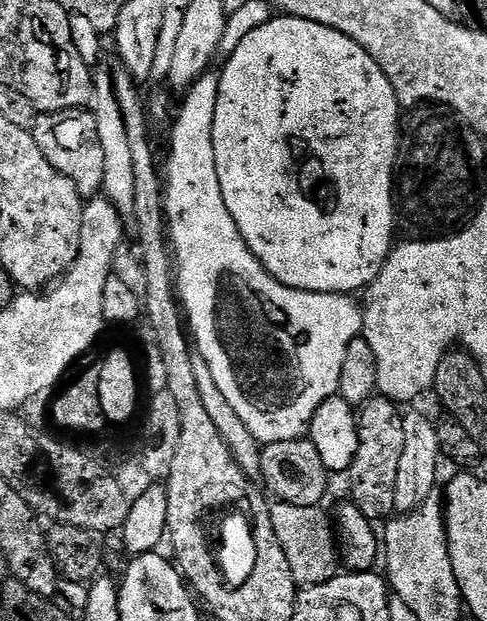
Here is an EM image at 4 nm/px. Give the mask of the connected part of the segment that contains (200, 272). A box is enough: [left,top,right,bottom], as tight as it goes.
[163,74,363,446]

